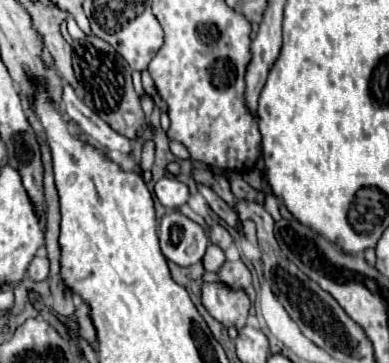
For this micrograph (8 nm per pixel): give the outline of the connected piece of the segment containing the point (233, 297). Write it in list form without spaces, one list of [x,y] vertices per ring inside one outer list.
[[[203,284],[203,306],[223,326],[243,328],[251,304],[243,290],[235,292],[225,284]]]

